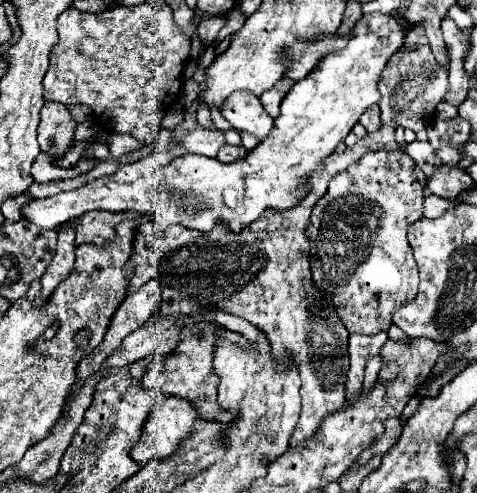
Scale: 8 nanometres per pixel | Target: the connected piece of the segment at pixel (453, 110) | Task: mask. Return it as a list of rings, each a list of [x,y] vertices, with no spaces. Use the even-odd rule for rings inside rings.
[[[443,101],[440,104],[438,104],[435,111],[436,119],[441,119],[441,120],[454,118],[457,115],[458,115],[457,108],[446,101]]]

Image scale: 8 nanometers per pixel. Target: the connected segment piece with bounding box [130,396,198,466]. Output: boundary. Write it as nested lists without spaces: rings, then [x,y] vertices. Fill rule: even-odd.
[[[168,396],[160,408],[154,408],[142,428],[142,436],[140,440],[134,444],[130,456],[140,464],[148,464],[152,458],[158,460],[166,460],[172,454],[176,454],[176,450],[180,448],[180,444],[192,436],[194,432],[194,422],[198,420],[198,412],[194,410],[194,406],[188,400],[176,398],[176,396]]]

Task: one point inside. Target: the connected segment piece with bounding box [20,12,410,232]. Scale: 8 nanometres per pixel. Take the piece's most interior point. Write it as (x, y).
(317, 114)

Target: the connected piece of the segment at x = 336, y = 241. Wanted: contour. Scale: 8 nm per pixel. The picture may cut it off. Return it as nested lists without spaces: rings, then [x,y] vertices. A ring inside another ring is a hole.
[[[368,152],[346,172],[334,176],[326,194],[316,202],[310,216],[310,270],[314,284],[332,302],[350,334],[376,334],[388,330],[392,314],[418,292],[418,268],[406,240],[410,224],[422,218],[424,172],[404,152]]]

